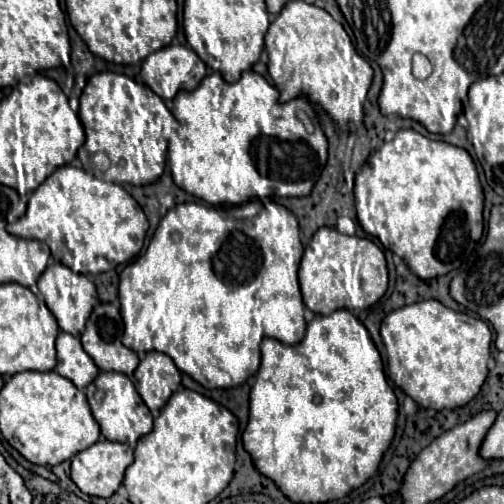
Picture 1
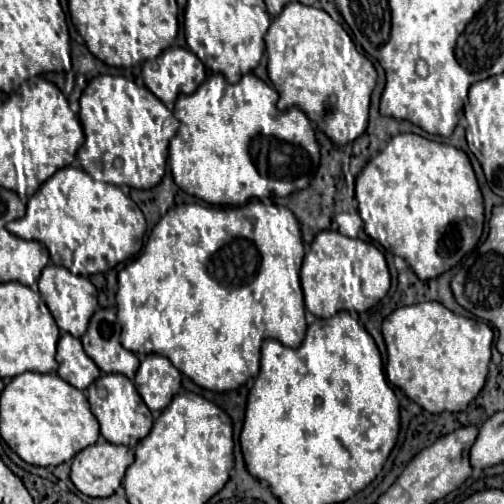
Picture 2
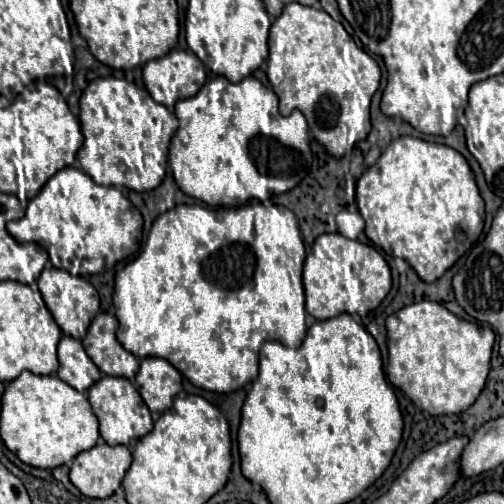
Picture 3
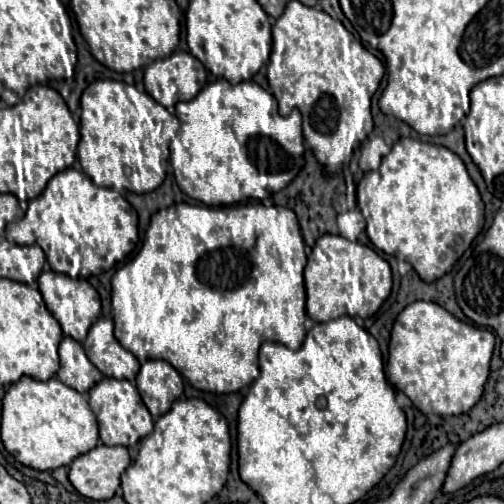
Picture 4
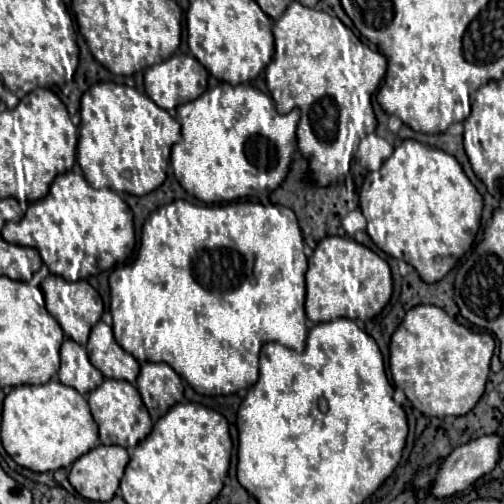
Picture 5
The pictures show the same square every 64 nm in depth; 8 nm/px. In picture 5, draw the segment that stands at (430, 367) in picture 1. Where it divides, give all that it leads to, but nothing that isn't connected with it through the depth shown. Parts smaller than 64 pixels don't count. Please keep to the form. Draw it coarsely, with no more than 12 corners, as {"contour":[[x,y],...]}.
{"contour":[[414,306],[390,374],[424,416],[480,400],[494,338]]}

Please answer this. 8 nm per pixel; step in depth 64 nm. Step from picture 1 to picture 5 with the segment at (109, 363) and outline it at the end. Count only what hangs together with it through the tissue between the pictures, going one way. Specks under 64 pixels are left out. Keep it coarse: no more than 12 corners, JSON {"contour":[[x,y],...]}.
{"contour":[[98,322],[86,344],[92,364],[114,380],[136,382],[140,364]]}

